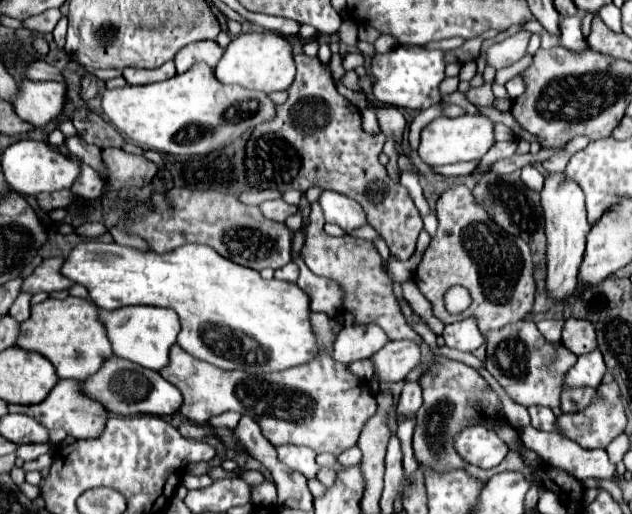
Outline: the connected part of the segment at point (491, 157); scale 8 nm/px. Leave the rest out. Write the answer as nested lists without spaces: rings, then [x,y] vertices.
[[[513,139],[513,141],[505,141],[505,143],[495,143],[495,145],[487,151],[487,155],[479,161],[477,169],[481,169],[483,173],[487,173],[489,167],[491,167],[495,161],[499,161],[499,159],[507,159],[507,157],[515,155],[515,151],[517,151],[517,139]]]

